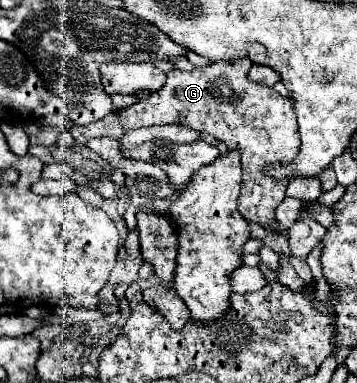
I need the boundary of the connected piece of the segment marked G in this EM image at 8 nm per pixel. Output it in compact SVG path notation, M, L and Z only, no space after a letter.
M241 58L235 62L213 62L209 66L195 68L193 72L173 70L167 74L165 88L151 92L149 98L137 100L133 106L115 110L87 126L73 126L71 136L77 144L87 144L91 138L121 138L129 130L159 124L183 124L193 130L207 132L225 142L229 150L237 150L241 154L243 180L241 196L237 200L239 212L249 222L273 224L273 208L277 208L277 204L285 198L287 180L285 184L281 184L281 180L269 180L263 166L293 160L299 152L299 132L293 116L293 102L277 96L271 88L249 84L249 68L251 62Z

